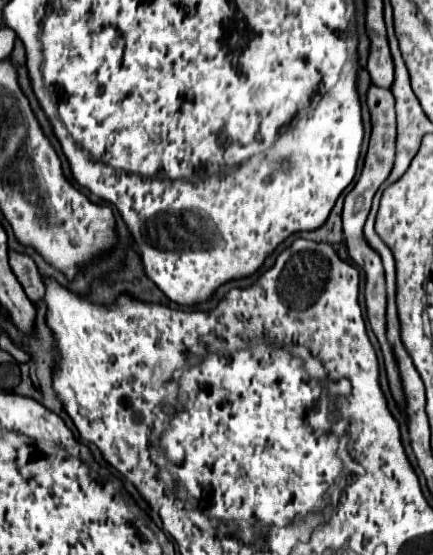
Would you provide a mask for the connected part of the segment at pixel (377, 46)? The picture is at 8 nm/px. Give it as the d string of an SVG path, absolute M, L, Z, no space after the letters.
M374 17L374 21L368 19L366 25L368 25L370 39L372 39L372 49L370 49L370 57L368 57L368 71L370 71L372 83L382 89L392 89L394 61L392 61L390 47L388 47L384 17L382 19Z

